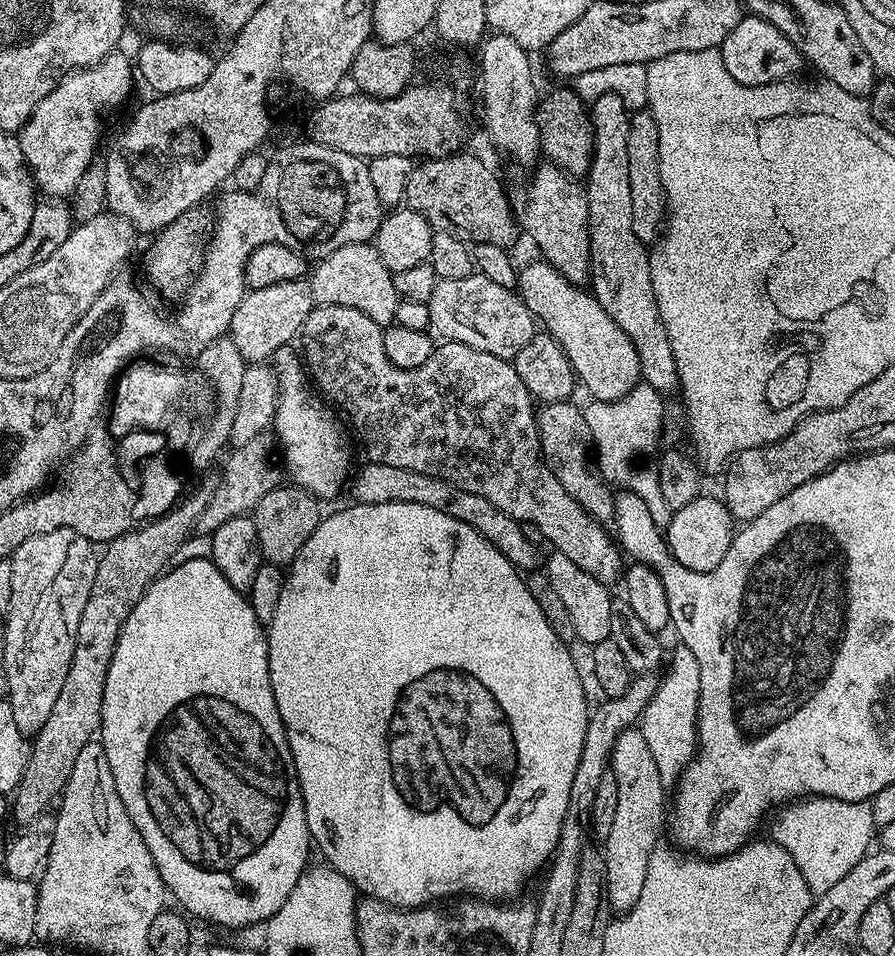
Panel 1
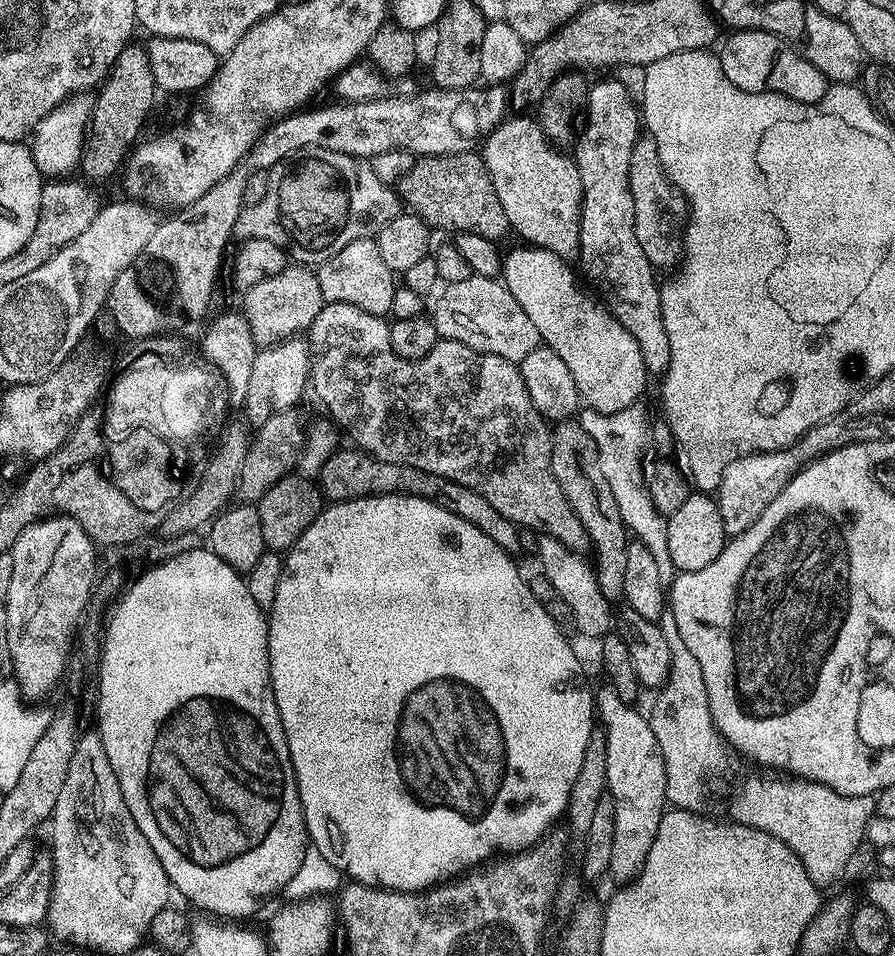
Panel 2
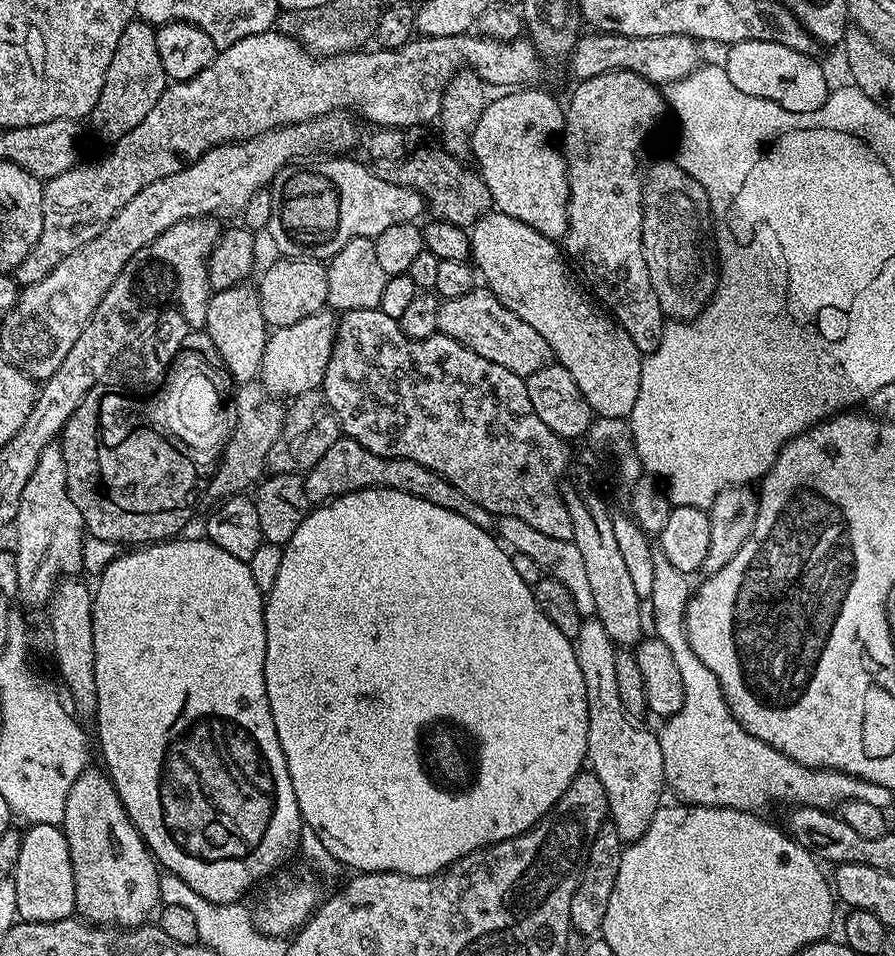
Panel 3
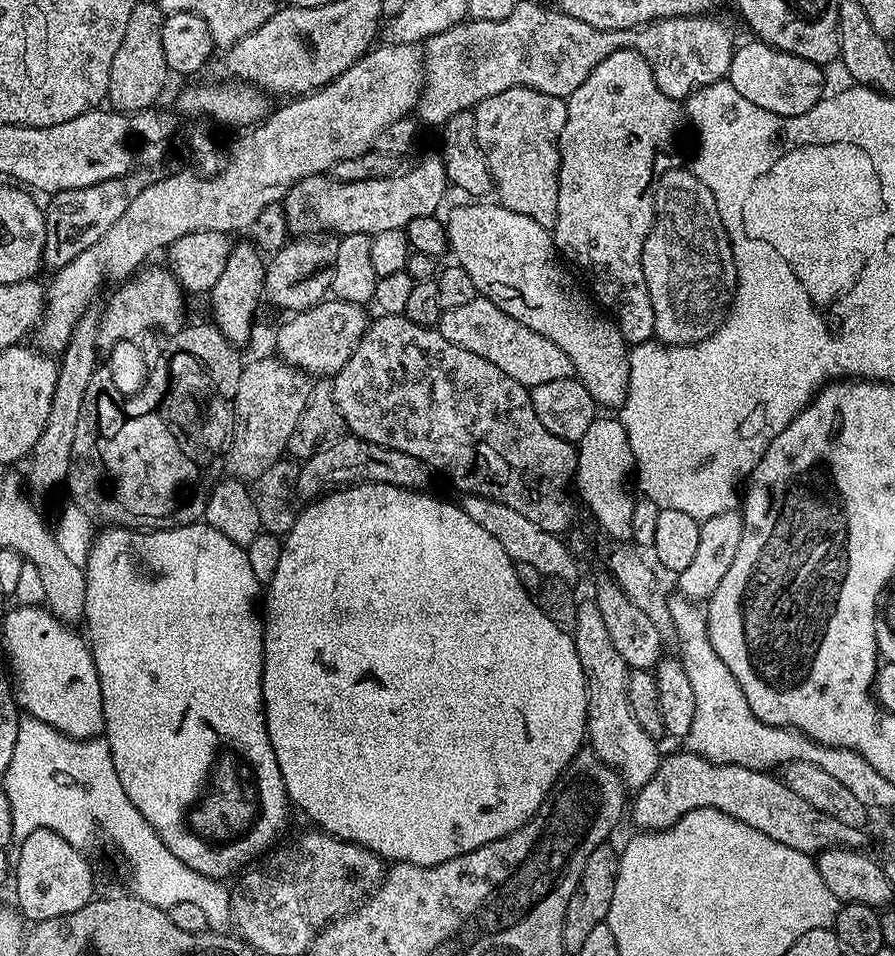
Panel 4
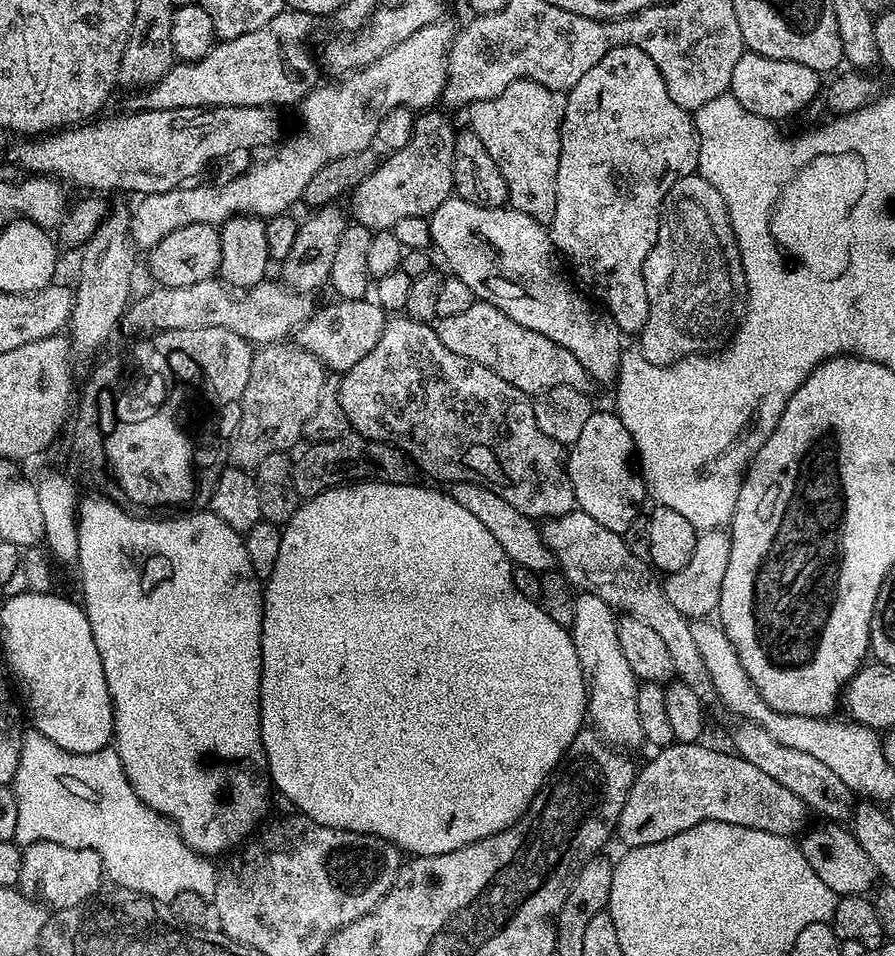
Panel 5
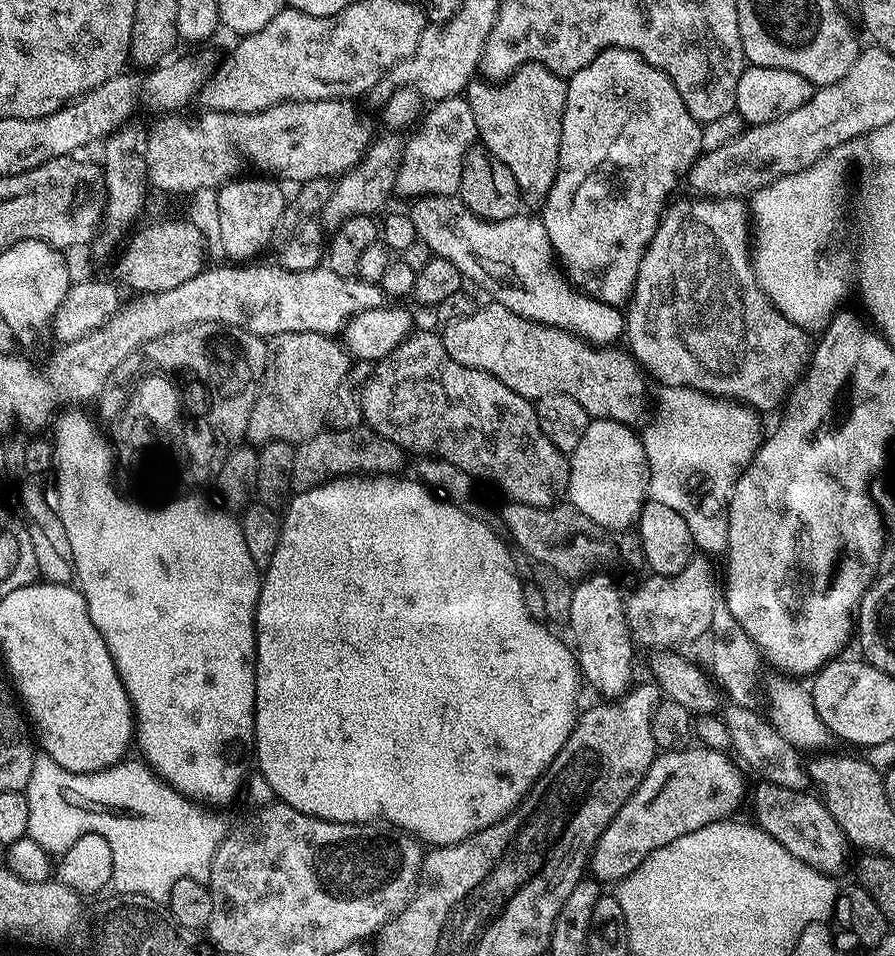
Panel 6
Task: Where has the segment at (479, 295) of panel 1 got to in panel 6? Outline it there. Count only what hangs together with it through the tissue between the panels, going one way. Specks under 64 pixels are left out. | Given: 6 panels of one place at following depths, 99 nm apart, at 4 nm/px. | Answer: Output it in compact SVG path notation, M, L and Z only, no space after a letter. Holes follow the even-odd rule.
M488 302L485 308L484 305L477 307L470 318L458 318L443 325L442 339L446 354L450 354L454 362L462 362L462 366L470 366L498 378L498 382L510 386L514 394L522 394L533 402L541 400L546 394L570 394L570 398L574 398L574 402L578 402L589 417L617 420L629 426L637 423L635 420L644 406L646 376L627 351L619 352L616 346L593 346L578 336L571 336L566 330L527 320L514 314L514 310L506 310L506 306L495 302Z

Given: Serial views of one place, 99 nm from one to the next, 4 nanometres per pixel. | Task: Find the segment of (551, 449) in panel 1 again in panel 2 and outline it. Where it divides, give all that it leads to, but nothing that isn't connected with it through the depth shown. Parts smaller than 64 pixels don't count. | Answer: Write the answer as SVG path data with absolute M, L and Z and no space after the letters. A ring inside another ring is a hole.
M557 423L552 433L550 467L570 510L574 510L582 526L587 543L592 543L596 578L602 594L609 602L619 601L624 594L622 574L626 574L626 546L630 533L622 522L622 514L618 514L618 502L614 502L614 494L610 494L610 485L602 478L602 462L594 438L590 438L579 423Z

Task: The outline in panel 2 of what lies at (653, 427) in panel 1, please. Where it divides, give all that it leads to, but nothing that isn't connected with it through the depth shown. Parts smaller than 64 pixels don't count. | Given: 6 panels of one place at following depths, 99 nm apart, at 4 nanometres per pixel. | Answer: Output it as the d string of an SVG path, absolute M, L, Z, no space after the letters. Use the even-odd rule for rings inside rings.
M634 403L626 410L618 410L618 414L602 414L585 407L579 413L578 423L590 438L594 438L594 446L598 446L598 458L602 462L602 478L610 485L610 494L614 494L614 502L618 502L618 514L622 514L622 522L629 533L654 557L661 582L671 585L678 573L674 562L670 562L670 545L666 539L668 522L656 512L644 488L644 447L648 444L648 416Z

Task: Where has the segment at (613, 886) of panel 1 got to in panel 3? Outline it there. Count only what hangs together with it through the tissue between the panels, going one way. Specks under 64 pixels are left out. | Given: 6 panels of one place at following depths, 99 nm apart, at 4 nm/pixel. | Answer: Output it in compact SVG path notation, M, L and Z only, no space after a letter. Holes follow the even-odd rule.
M588 618L581 623L574 641L578 670L582 670L582 682L586 682L586 702L588 703L588 754L587 763L590 770L602 782L608 799L608 815L610 823L618 830L621 840L631 842L642 838L654 818L654 814L662 807L660 795L666 792L664 763L662 762L662 746L659 735L655 731L647 732L639 728L637 721L629 716L622 706L622 698L618 698L618 677L614 670L614 658L618 651L610 634L606 634L606 626L595 618Z

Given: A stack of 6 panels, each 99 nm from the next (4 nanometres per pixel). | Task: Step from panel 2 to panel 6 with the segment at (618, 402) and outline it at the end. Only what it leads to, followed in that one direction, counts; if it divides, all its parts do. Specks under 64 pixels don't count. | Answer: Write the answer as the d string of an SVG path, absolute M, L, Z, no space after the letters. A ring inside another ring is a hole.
M458 195L425 196L413 204L416 205L410 208L410 215L418 239L430 246L433 256L454 262L465 281L472 283L473 280L482 291L492 295L489 297L495 303L506 306L506 310L514 310L514 314L527 320L566 330L571 336L578 336L593 346L615 345L616 339L625 335L625 313L617 305L596 300L587 292L580 291L560 267L543 219L536 217L535 220L532 216L519 214L504 221L484 220L472 213Z

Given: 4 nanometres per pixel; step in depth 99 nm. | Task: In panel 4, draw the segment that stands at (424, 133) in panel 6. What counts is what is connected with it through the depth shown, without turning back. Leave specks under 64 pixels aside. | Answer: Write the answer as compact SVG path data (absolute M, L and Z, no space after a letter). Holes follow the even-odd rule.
M434 154L434 156L422 157L420 164L414 165L409 172L400 170L395 176L387 176L377 180L359 180L358 182L341 184L339 180L328 174L307 176L305 180L296 183L295 189L288 193L282 207L288 223L288 231L296 238L332 233L349 236L355 232L372 237L382 230L407 229L408 224L414 222L414 218L437 215L441 211L439 208L440 203L444 200L444 191L449 188L450 183L441 157Z

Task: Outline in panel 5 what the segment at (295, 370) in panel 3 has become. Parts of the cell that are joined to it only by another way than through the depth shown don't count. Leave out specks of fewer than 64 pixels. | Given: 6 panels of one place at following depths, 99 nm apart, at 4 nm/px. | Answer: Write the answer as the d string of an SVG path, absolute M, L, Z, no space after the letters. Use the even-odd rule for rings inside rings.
M337 299L336 304L328 304L325 308L317 307L309 320L297 328L294 333L295 343L314 354L324 363L325 369L336 371L336 374L349 372L374 346L378 338L382 338L382 330L386 323L386 313L375 299L363 300Z

